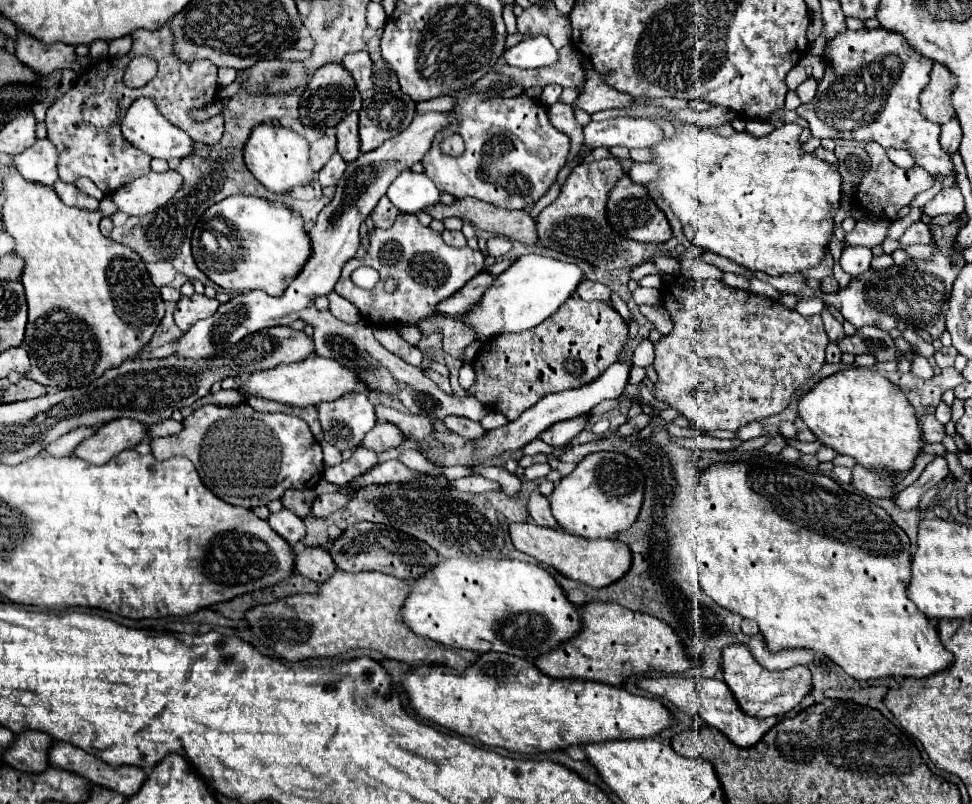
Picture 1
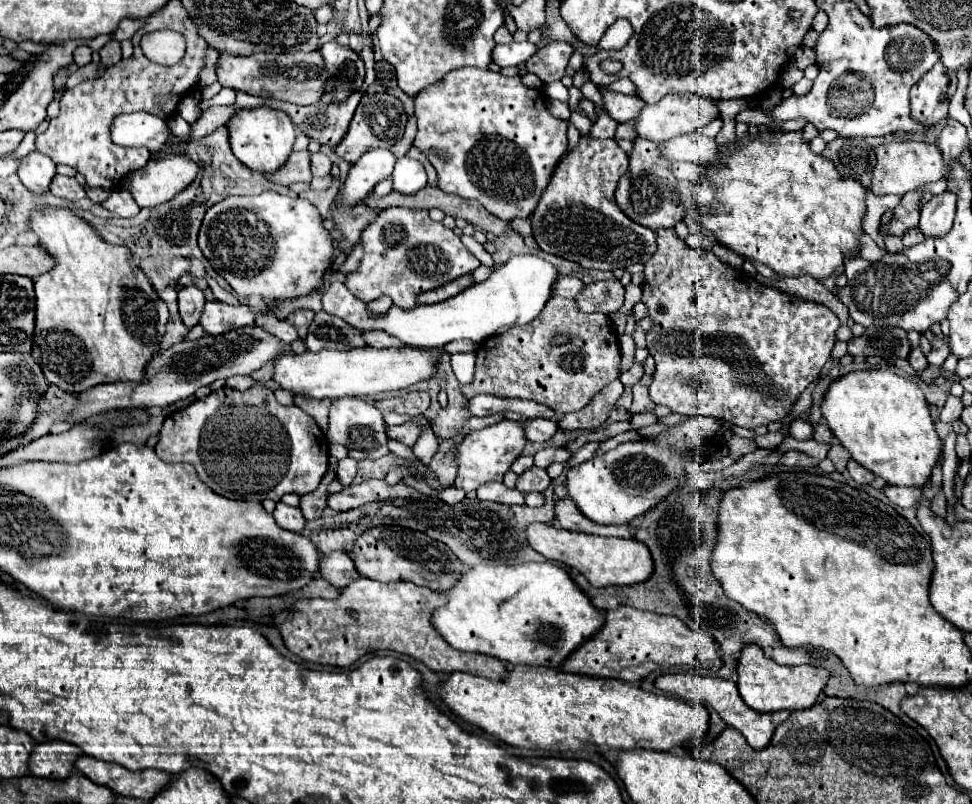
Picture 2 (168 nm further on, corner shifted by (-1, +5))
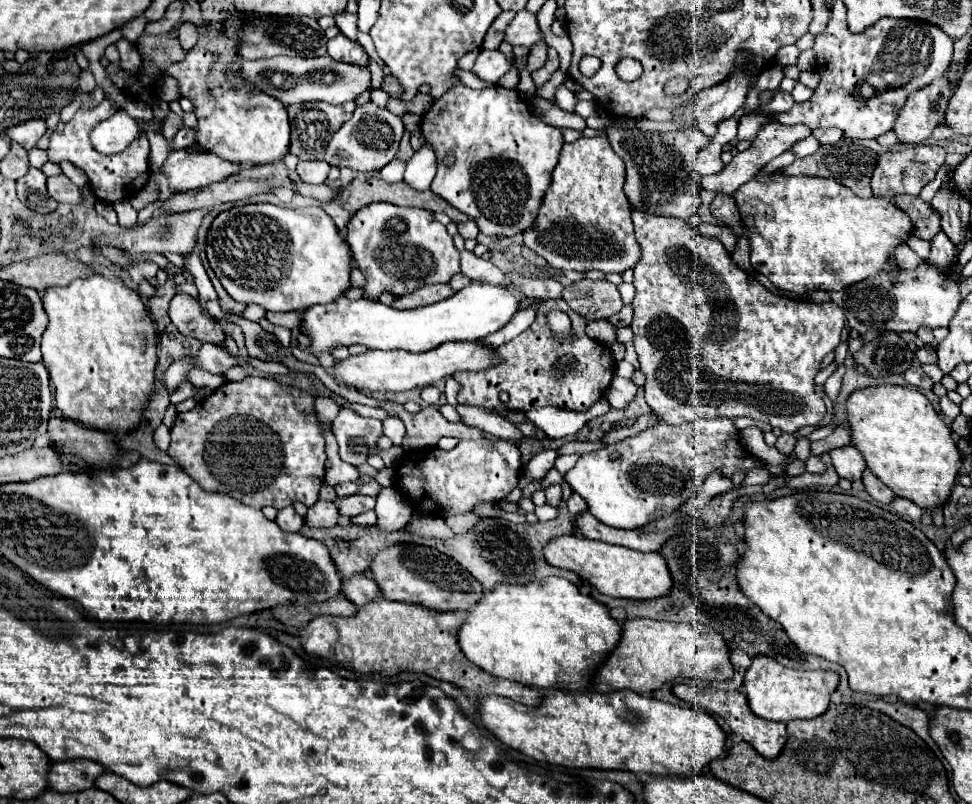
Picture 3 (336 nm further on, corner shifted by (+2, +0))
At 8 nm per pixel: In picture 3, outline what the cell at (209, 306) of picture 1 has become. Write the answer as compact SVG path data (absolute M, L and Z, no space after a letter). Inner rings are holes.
M176 293L174 299L170 301L168 315L182 335L196 337L198 341L222 345L224 331L220 329L220 325L214 319L204 317L200 303L192 295Z

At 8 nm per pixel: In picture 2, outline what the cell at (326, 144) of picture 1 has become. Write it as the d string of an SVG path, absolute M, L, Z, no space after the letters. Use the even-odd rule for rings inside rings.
M303 150L303 152L293 152L287 162L271 172L271 174L265 174L269 182L275 182L275 184L281 184L281 186L291 186L293 182L311 182L311 170L309 170L309 150Z

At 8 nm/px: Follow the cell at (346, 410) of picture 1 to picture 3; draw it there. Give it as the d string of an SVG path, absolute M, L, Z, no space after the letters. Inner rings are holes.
M342 407L332 421L332 433L338 439L340 459L350 465L362 465L370 455L380 455L386 467L396 467L402 459L404 451L394 449L378 449L376 441L382 437L382 421L368 419L358 415L356 411Z

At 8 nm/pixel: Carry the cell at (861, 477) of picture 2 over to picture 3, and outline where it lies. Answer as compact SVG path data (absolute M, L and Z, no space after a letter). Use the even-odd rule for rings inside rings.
M840 447L840 449L832 449L830 451L834 469L838 471L840 477L850 479L850 481L858 481L862 479L862 473L866 469L866 461L862 459L862 455L852 447Z

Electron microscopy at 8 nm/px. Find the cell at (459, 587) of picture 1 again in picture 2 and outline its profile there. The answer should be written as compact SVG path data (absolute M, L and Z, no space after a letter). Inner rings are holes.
M529 562L519 566L473 566L463 578L447 592L447 604L437 608L431 616L437 632L457 650L479 652L511 664L559 668L565 658L597 634L605 624L605 614L597 610L585 592L569 578L569 574L551 562Z

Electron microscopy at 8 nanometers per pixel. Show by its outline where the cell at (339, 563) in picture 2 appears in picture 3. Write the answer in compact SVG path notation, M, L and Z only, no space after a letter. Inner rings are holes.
M364 573L364 575L350 575L342 579L342 593L354 605L364 605L380 595L378 585Z

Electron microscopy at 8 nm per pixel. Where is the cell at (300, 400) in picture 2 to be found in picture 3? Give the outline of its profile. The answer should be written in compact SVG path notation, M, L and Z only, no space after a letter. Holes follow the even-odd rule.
M316 397L314 399L314 409L316 409L316 415L322 423L332 423L340 405L336 401L332 401L330 397Z

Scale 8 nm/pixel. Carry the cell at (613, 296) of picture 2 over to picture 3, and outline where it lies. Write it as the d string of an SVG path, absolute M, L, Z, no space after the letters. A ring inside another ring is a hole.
M582 279L564 289L562 297L572 311L584 319L608 319L622 309L622 297L618 287L610 281L592 281Z

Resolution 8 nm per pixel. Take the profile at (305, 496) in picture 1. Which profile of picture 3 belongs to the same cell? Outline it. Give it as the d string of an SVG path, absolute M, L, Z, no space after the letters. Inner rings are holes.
M318 499L306 515L306 525L308 527L332 527L338 521L338 507L330 501L322 501Z

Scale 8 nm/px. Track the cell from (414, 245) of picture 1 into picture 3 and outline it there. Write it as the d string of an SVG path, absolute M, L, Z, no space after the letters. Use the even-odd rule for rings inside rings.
M372 203L356 211L350 219L346 241L352 249L352 259L366 277L362 291L368 301L376 301L382 293L402 297L422 285L448 283L452 275L460 271L460 257L452 237L446 227L424 209Z

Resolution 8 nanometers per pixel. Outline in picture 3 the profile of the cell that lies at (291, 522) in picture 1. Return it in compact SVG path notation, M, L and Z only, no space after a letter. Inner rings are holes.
M284 507L278 511L276 523L286 533L300 533L300 529L304 527L304 517L300 517L292 507Z

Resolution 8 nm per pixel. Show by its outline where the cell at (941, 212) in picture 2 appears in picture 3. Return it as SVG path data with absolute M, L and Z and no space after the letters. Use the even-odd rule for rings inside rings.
M938 231L930 241L930 257L928 261L938 265L940 269L946 269L954 259L954 243L944 235L944 231Z

